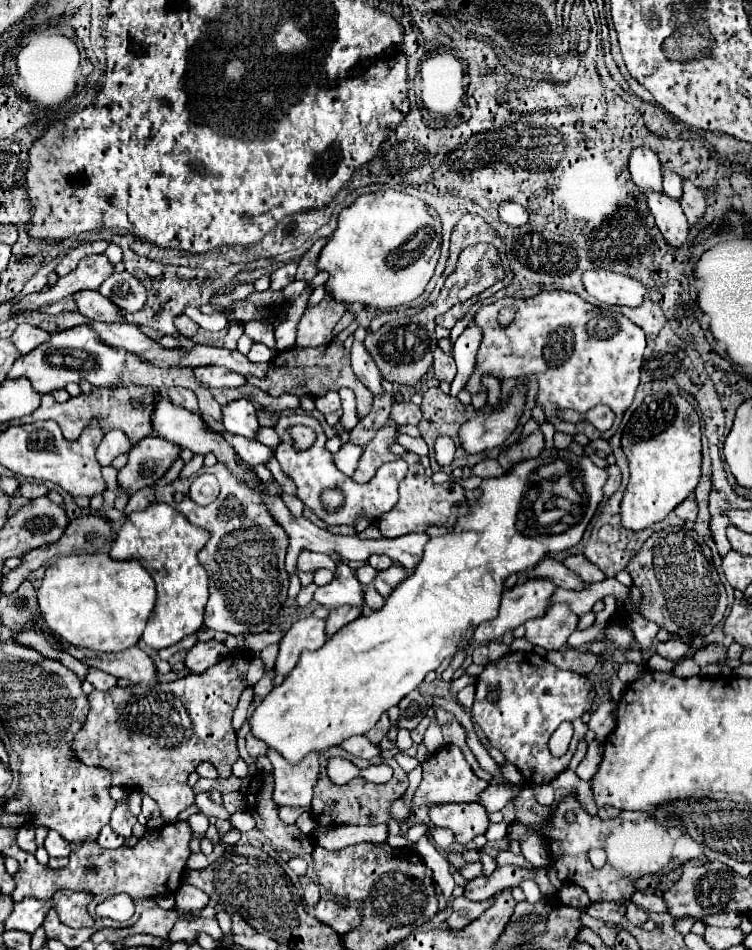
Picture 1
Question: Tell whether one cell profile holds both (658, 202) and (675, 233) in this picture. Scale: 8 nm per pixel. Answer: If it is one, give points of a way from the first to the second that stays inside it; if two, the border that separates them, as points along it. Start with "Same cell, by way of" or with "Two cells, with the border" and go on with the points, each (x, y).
Same cell, by way of (669, 217)

